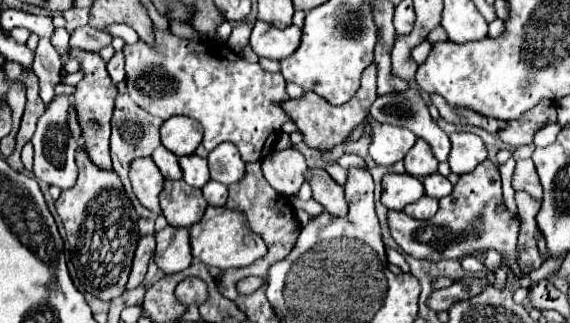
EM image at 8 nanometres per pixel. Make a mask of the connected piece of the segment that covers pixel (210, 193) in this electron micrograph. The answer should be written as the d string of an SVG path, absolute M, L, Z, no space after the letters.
M208 181L208 185L202 187L202 195L210 205L226 205L226 185L220 185L218 181Z

